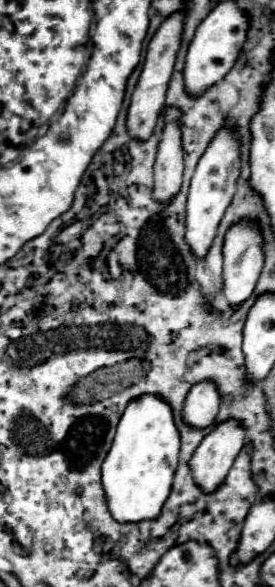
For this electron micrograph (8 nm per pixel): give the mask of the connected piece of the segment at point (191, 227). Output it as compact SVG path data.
M224 126L218 130L214 140L210 142L208 150L202 154L196 172L190 182L188 202L186 202L186 242L198 262L202 262L212 246L212 240L216 236L218 224L232 202L236 180L240 176L240 142L234 136L234 130L230 126Z

